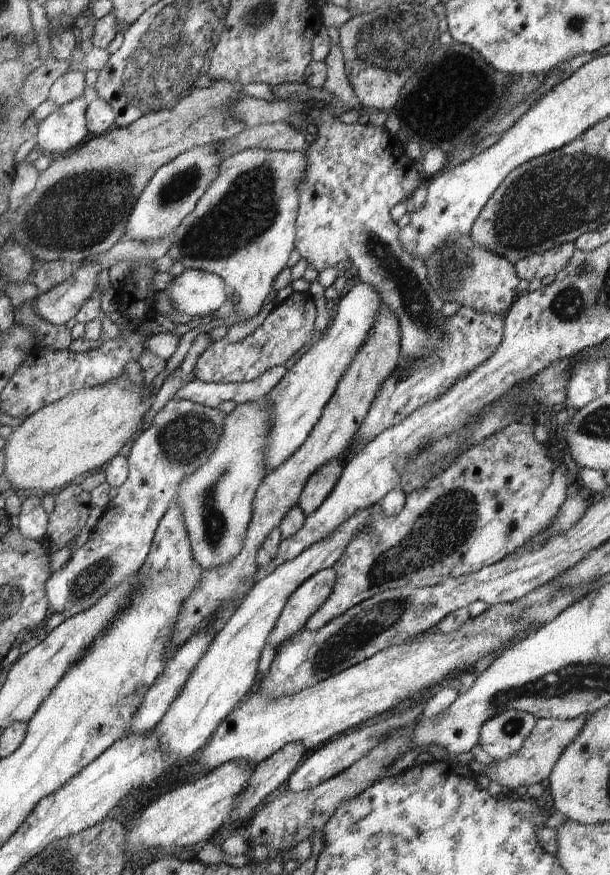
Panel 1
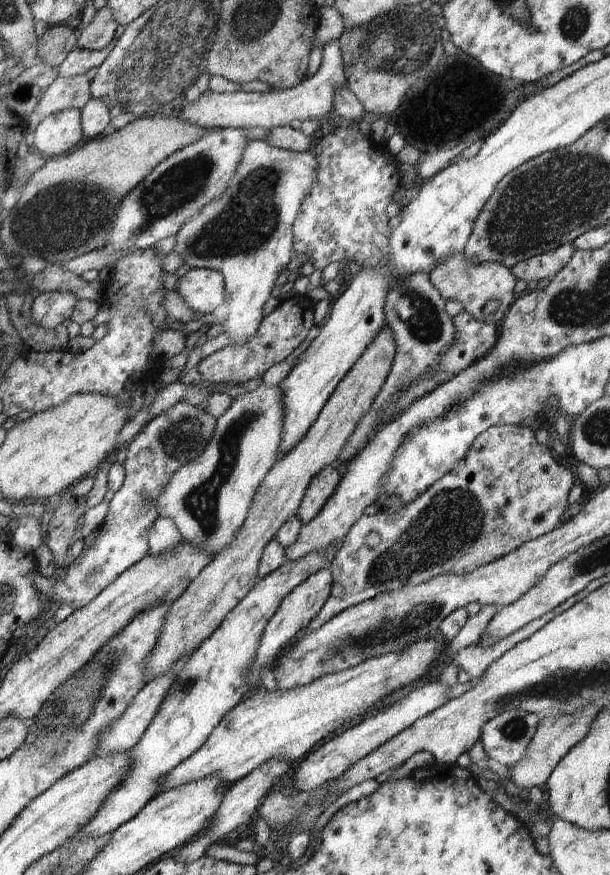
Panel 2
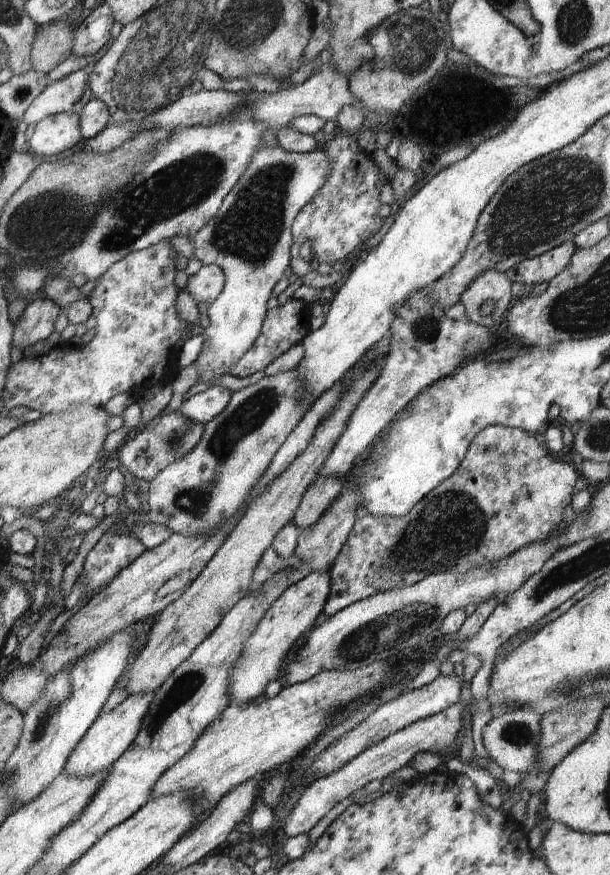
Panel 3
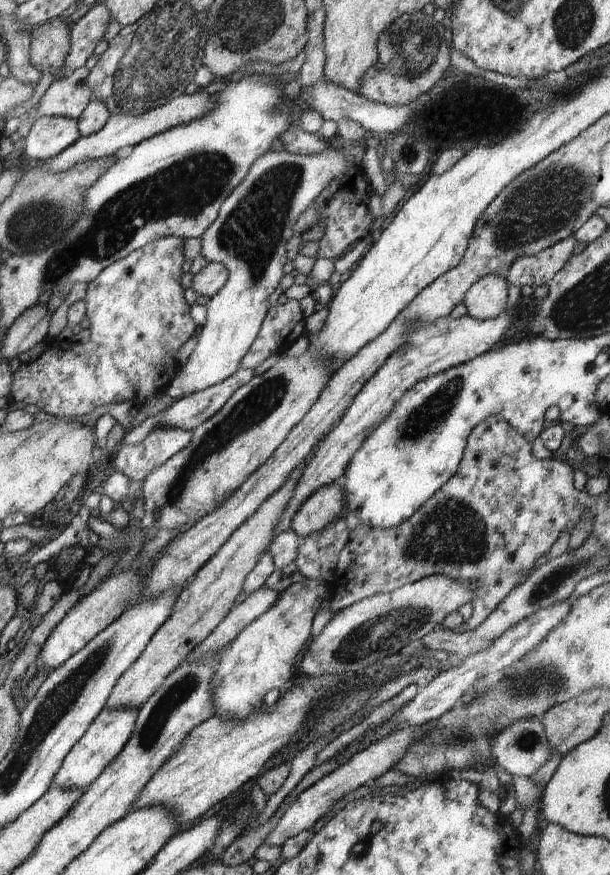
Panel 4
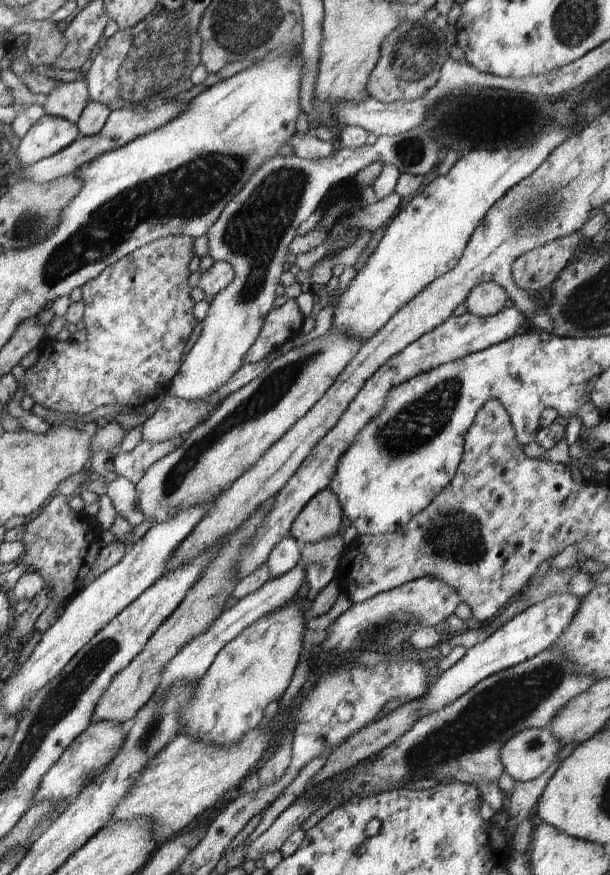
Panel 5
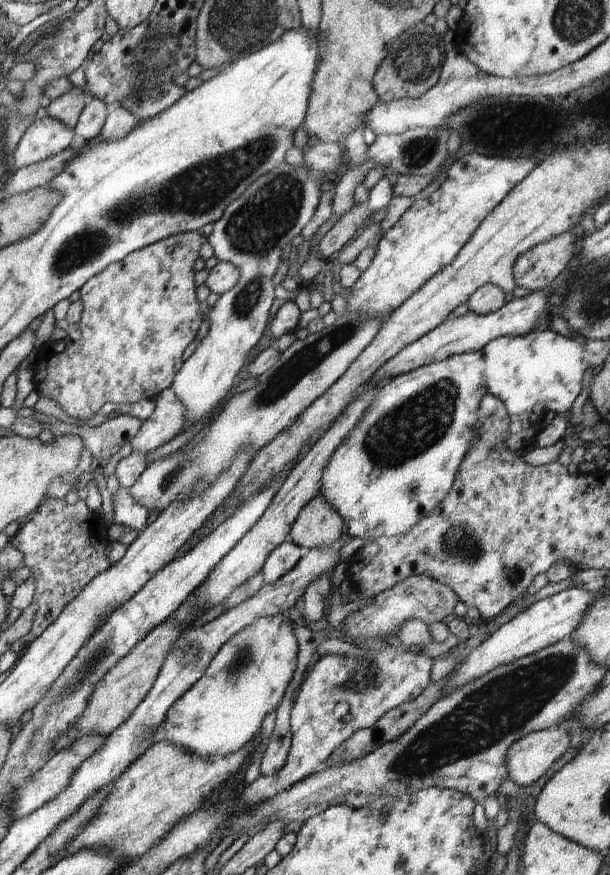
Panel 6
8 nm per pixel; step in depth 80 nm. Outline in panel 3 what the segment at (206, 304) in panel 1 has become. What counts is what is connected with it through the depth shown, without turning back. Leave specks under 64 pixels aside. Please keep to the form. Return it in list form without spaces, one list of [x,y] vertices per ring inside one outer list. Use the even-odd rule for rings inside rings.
[[[203,265],[198,272],[188,277],[188,284],[184,290],[188,290],[190,296],[198,304],[204,302],[210,306],[225,285],[225,274],[216,265]]]

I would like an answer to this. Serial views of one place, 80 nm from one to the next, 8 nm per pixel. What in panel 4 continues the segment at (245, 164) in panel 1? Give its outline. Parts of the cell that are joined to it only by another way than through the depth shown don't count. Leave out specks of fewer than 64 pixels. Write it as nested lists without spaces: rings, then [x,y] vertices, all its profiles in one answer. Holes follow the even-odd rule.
[[[346,144],[342,149],[337,150],[327,148],[315,155],[295,155],[286,150],[270,149],[251,164],[244,180],[222,203],[217,219],[200,237],[200,244],[202,244],[200,254],[210,263],[222,263],[228,269],[228,280],[220,292],[207,302],[207,321],[198,336],[198,344],[190,355],[188,363],[182,366],[166,388],[168,396],[182,398],[182,394],[191,395],[224,382],[238,370],[244,355],[258,338],[264,317],[270,309],[268,298],[272,296],[280,278],[284,275],[282,268],[288,260],[286,243],[293,235],[296,219],[304,214],[306,208],[332,179],[342,176],[352,163],[360,166],[365,152],[359,144]]]

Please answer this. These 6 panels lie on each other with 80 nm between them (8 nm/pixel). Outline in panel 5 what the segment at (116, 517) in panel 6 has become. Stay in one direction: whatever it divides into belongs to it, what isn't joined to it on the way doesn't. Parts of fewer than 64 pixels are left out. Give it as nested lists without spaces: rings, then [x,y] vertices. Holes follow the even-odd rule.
[[[114,478],[107,486],[107,495],[112,500],[115,511],[124,516],[133,527],[138,526],[144,520],[140,508],[136,505],[138,502],[135,484],[127,478]]]

